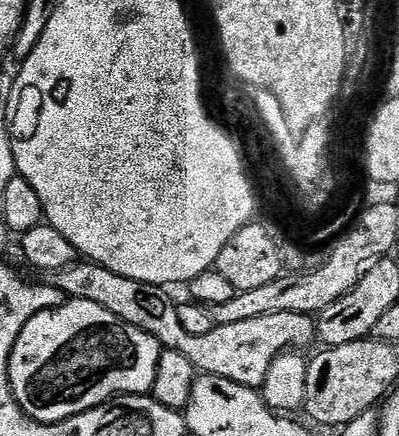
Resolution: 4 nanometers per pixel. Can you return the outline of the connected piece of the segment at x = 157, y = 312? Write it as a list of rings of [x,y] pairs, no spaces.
[[[85,259],[68,266],[64,271],[49,274],[48,284],[66,294],[67,298],[96,303],[104,307],[104,311],[112,311],[112,315],[124,323],[140,327],[155,337],[163,349],[180,351],[180,355],[192,359],[199,374],[211,373],[232,379],[232,383],[246,385],[249,389],[261,390],[272,363],[281,353],[302,347],[298,345],[306,345],[316,337],[315,318],[295,313],[260,315],[240,323],[215,325],[212,331],[208,331],[208,335],[192,335],[184,331],[178,318],[178,305],[166,294],[169,292],[163,286],[124,279],[124,275],[116,275],[116,271],[108,271],[108,267],[95,265]]]

